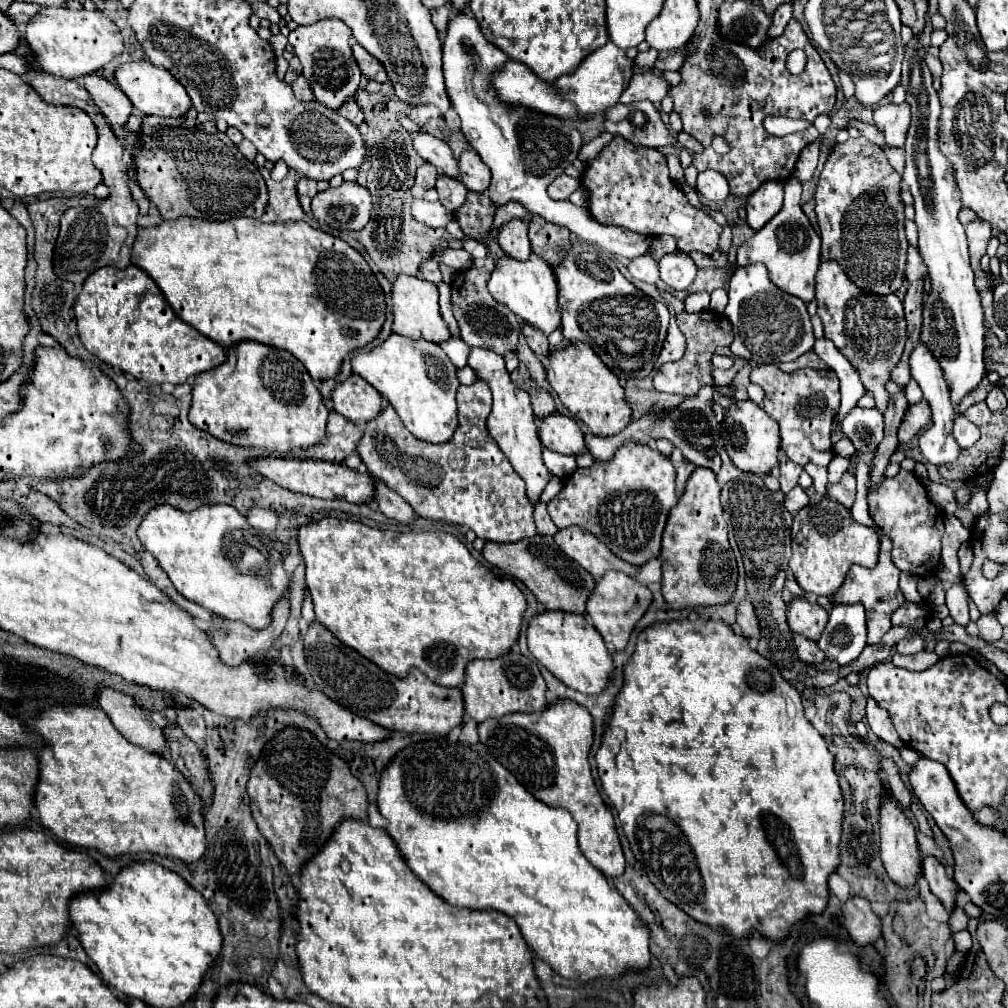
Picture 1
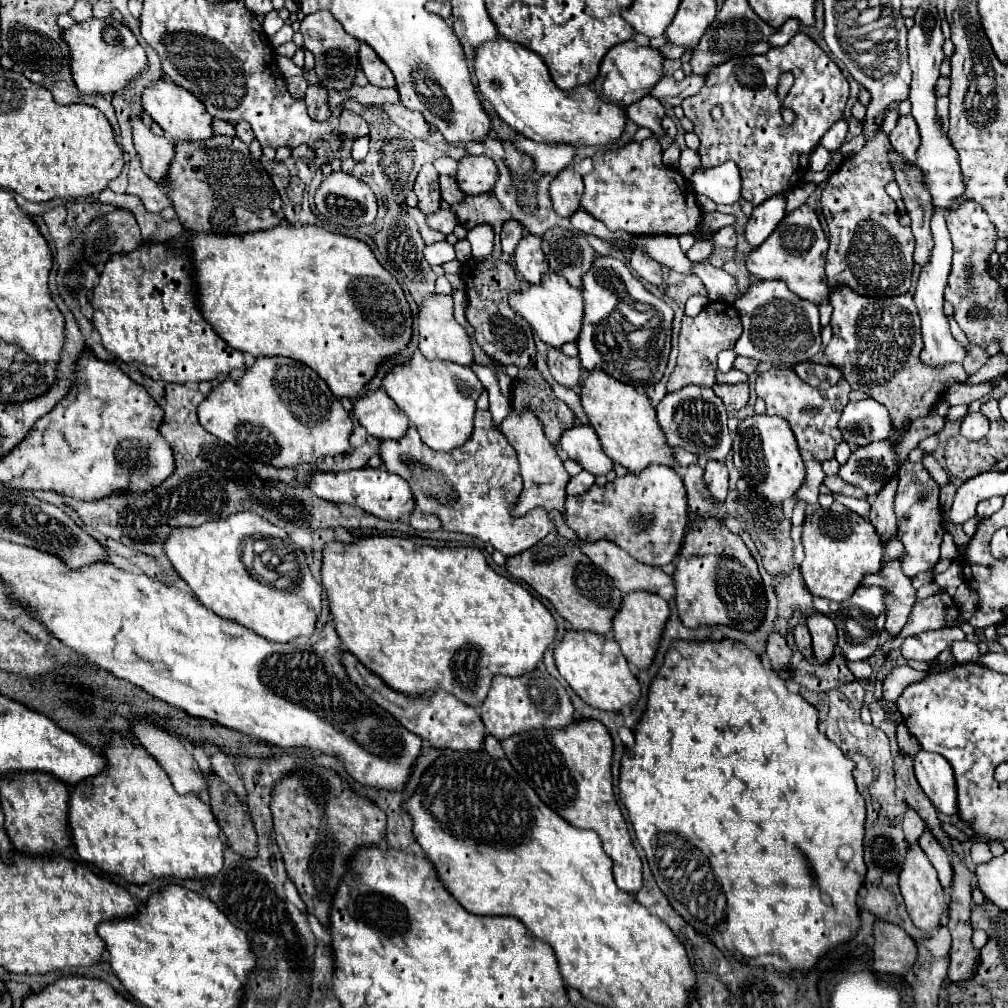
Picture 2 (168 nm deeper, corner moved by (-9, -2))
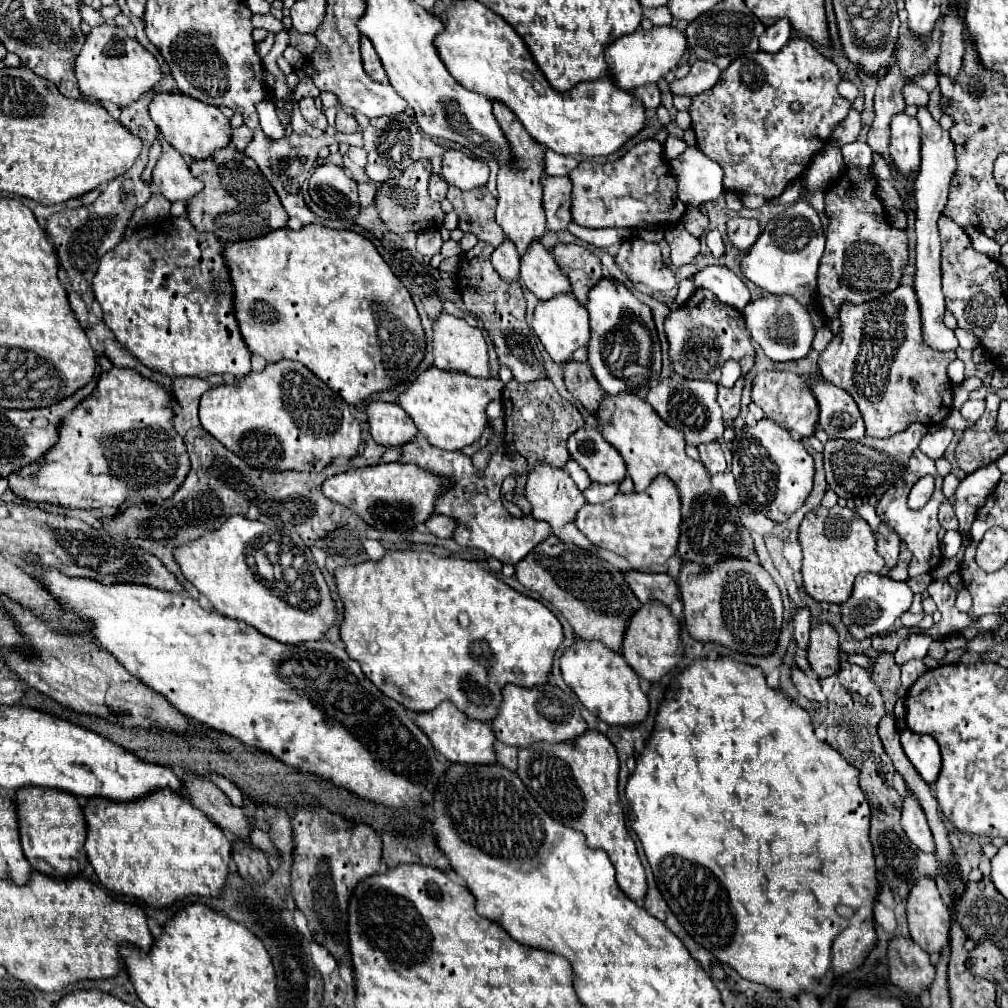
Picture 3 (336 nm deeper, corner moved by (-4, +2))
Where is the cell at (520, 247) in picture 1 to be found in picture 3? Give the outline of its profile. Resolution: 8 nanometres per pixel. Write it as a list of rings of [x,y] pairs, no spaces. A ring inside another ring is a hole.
[[[534,242],[522,256],[520,282],[538,300],[550,300],[552,296],[570,292],[570,280],[564,272],[560,272],[554,256],[540,242]]]

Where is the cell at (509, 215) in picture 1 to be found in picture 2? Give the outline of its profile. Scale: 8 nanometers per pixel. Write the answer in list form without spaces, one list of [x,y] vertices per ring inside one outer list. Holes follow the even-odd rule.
[[[507,220],[501,228],[501,246],[503,246],[503,254],[513,254],[515,246],[519,244],[519,240],[525,234],[525,226],[519,220]]]

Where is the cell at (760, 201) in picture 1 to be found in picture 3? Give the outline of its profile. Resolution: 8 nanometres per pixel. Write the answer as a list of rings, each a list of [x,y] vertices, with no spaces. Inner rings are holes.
[[[734,216],[726,222],[726,234],[734,248],[748,250],[760,236],[760,226],[756,220],[746,220],[746,218]]]

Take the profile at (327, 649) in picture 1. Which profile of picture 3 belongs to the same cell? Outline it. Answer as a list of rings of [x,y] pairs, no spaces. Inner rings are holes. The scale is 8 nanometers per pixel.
[[[442,702],[434,712],[418,714],[416,724],[426,732],[426,736],[432,740],[434,748],[454,764],[496,764],[496,752],[494,742],[496,736],[490,726],[478,720],[470,720],[464,712],[454,708],[450,702]]]

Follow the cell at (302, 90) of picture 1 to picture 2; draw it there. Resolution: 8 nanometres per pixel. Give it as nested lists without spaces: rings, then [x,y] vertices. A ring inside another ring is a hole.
[[[309,86],[307,94],[305,94],[305,102],[307,102],[307,110],[311,114],[313,120],[327,120],[331,116],[329,110],[329,94],[325,88],[321,86]]]

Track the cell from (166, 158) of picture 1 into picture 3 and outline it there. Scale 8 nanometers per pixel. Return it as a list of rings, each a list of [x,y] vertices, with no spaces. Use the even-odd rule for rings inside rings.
[[[230,146],[214,156],[194,162],[192,174],[204,182],[204,190],[188,202],[188,218],[194,228],[216,234],[222,242],[238,242],[260,238],[272,230],[286,228],[288,214],[282,208],[278,194],[264,178],[256,162],[244,154],[236,154]]]

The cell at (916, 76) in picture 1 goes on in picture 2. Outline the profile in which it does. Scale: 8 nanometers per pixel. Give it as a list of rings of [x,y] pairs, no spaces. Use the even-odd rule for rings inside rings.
[[[925,6],[919,8],[915,14],[915,26],[909,30],[907,36],[909,44],[909,66],[913,72],[913,82],[911,82],[911,94],[909,100],[913,104],[913,118],[919,126],[921,134],[921,144],[917,150],[917,160],[915,166],[923,172],[923,184],[927,184],[927,190],[931,192],[931,204],[933,208],[943,208],[951,210],[951,204],[963,196],[965,184],[959,168],[959,156],[951,144],[951,138],[947,132],[943,132],[943,122],[937,114],[937,94],[935,94],[935,84],[939,78],[939,66],[943,62],[943,34],[941,34],[941,18],[937,14],[937,8]]]

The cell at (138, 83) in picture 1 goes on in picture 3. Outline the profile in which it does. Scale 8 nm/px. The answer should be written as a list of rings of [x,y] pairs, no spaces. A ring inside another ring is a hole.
[[[158,94],[150,104],[150,116],[170,142],[184,158],[188,160],[206,160],[218,148],[226,148],[230,144],[232,126],[230,120],[214,106],[206,106],[200,100],[194,100],[184,94]]]

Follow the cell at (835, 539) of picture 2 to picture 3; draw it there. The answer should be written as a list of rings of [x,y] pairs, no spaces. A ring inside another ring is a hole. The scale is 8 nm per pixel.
[[[848,506],[818,508],[816,512],[810,512],[800,524],[798,540],[804,554],[804,588],[816,602],[842,604],[850,598],[854,578],[860,572],[882,572],[884,568],[884,560],[876,552],[874,532],[870,530],[868,522],[852,512]]]

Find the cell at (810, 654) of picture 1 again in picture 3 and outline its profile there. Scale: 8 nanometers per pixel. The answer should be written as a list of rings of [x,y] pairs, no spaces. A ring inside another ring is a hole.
[[[806,606],[798,608],[798,612],[794,614],[792,628],[794,628],[796,644],[806,648],[808,646],[808,634],[810,634],[810,628],[812,628],[812,616],[810,616],[810,610]]]

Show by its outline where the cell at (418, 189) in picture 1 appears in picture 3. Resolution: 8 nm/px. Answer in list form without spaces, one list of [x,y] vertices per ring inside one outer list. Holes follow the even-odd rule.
[[[418,160],[414,164],[410,164],[406,170],[400,172],[400,176],[392,176],[388,182],[384,182],[384,186],[376,192],[374,202],[380,214],[380,220],[388,226],[390,232],[396,234],[404,234],[404,232],[420,232],[426,228],[434,228],[440,230],[442,228],[442,220],[444,220],[444,212],[440,208],[438,202],[434,202],[428,196],[428,178],[432,174],[432,164],[430,160]]]

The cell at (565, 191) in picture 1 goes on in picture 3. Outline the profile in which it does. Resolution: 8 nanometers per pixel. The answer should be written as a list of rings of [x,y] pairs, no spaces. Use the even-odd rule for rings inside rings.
[[[542,176],[544,198],[542,206],[546,212],[546,226],[550,232],[562,232],[570,224],[570,190],[572,182],[568,176]]]

